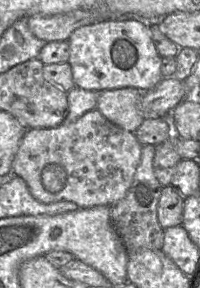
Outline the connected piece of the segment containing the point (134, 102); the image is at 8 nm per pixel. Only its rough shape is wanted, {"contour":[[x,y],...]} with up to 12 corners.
{"contour":[[132,87],[98,92],[96,109],[135,132],[145,119],[143,92]]}

